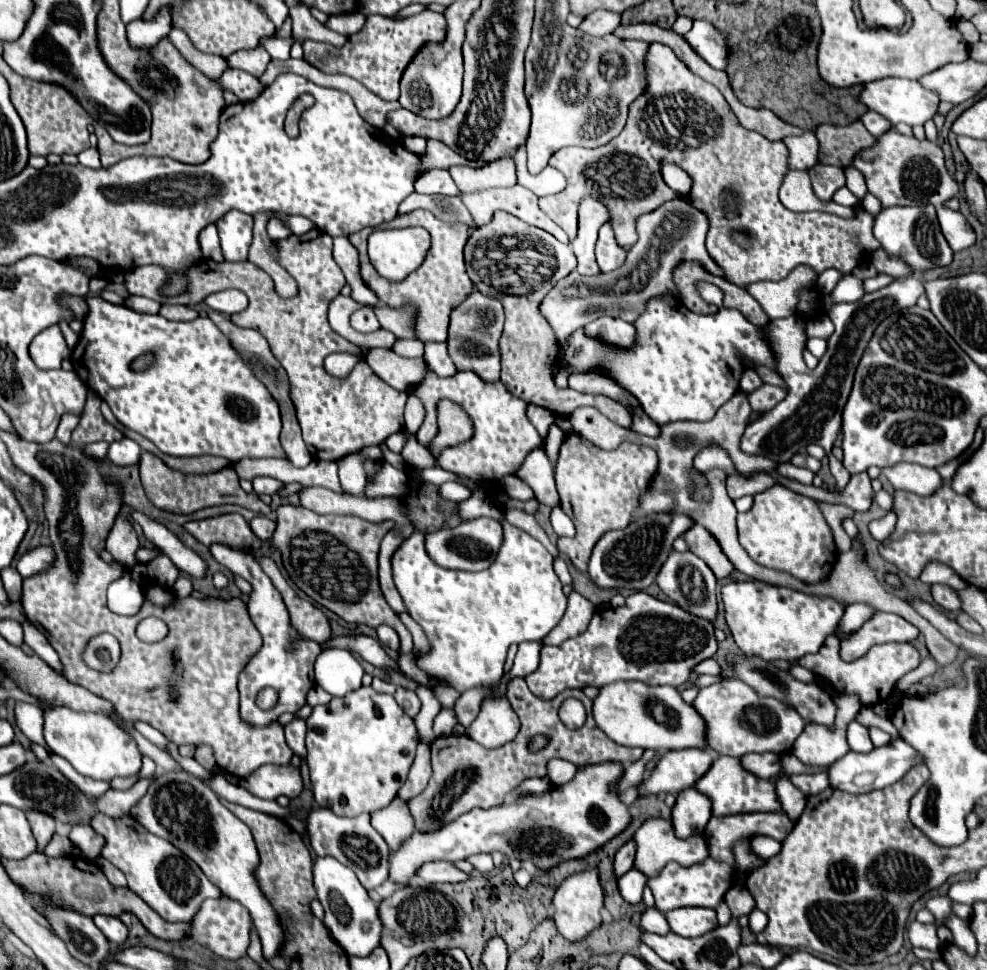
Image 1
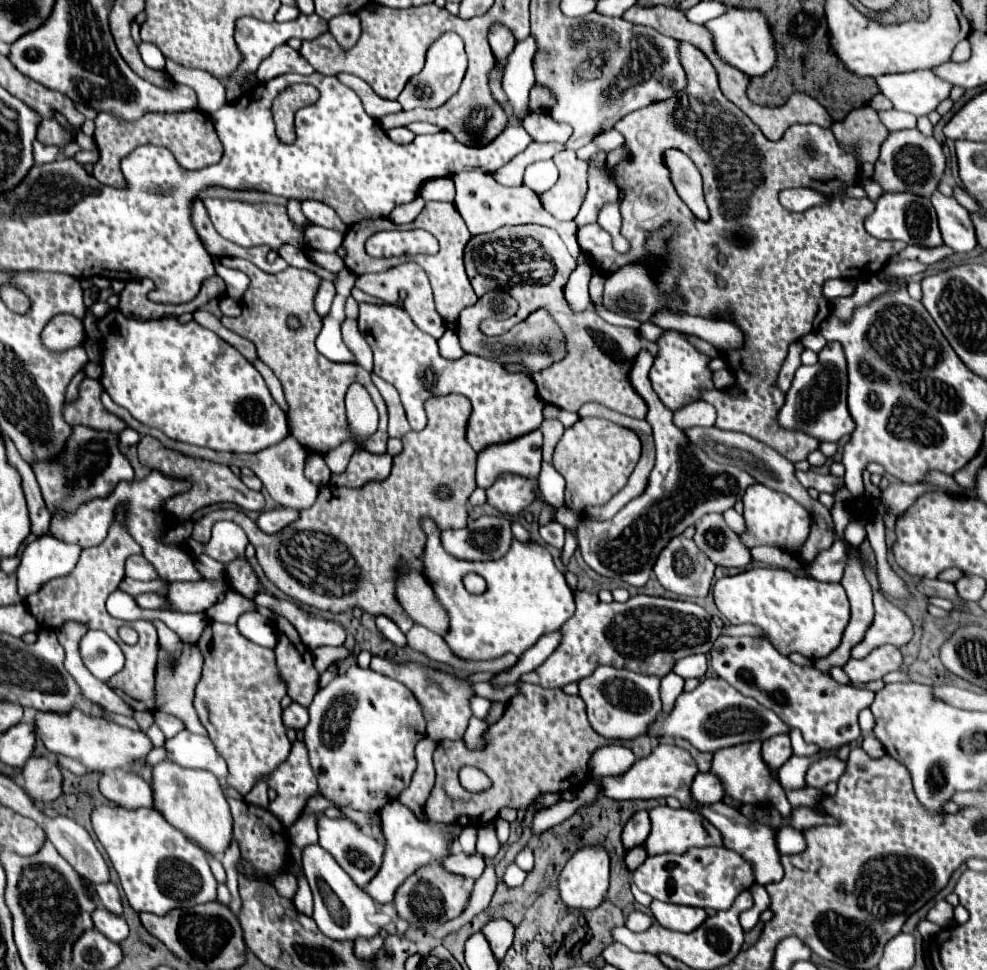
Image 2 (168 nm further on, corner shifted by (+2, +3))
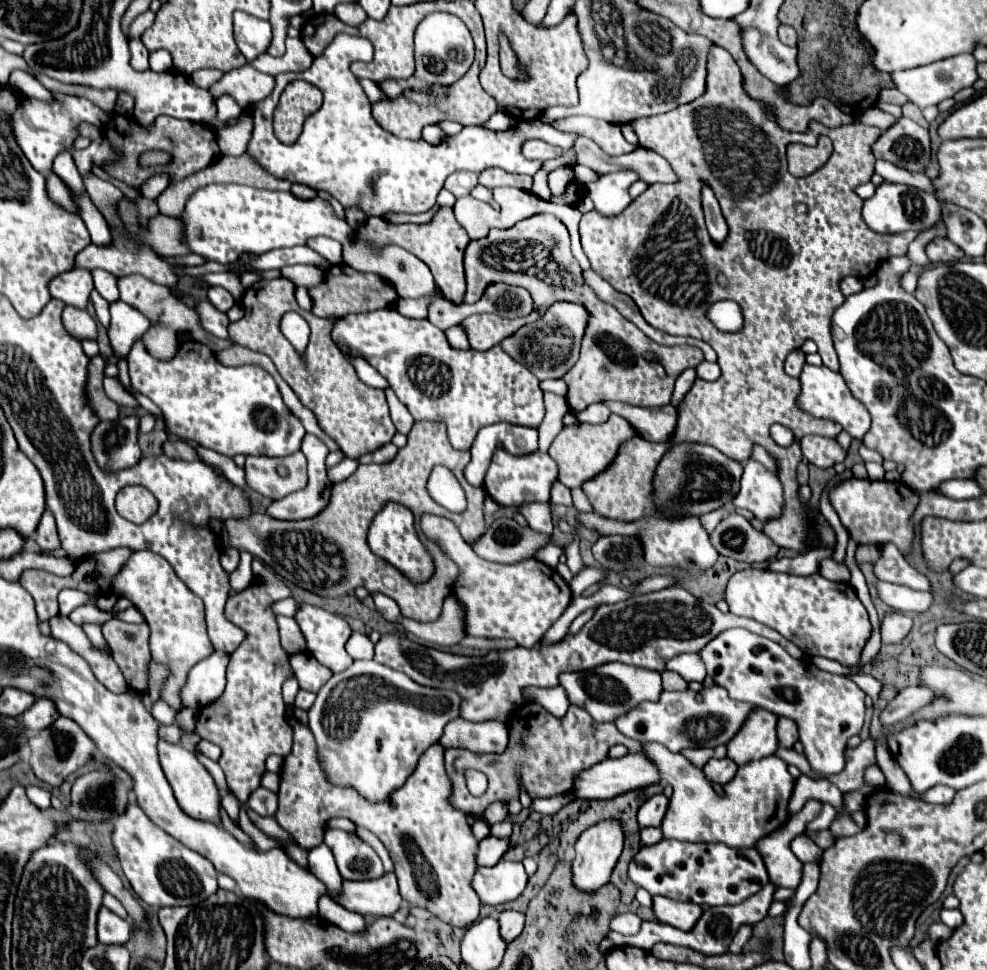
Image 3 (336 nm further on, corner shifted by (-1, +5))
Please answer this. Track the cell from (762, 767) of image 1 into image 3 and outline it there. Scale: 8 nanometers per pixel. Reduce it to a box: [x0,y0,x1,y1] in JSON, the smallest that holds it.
[777,717,799,749]

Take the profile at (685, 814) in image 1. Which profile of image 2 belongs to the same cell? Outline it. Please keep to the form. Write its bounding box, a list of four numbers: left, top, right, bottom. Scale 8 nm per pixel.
[692,771,724,803]

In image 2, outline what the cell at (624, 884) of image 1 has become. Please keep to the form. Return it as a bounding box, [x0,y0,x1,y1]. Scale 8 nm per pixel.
[626,845,648,871]

